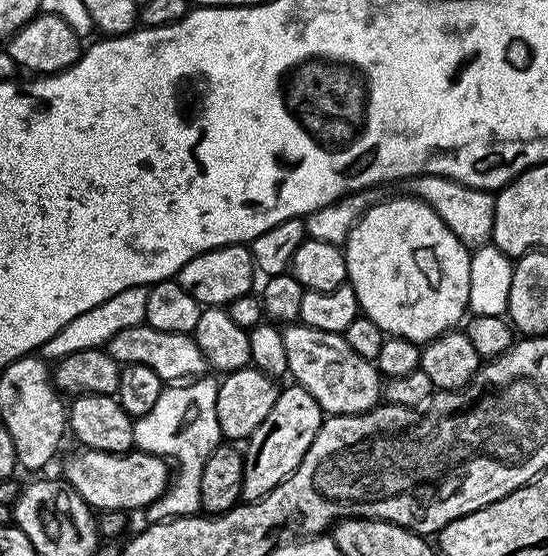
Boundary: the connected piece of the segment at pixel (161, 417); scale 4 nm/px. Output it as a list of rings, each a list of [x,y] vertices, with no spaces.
[[[201,375],[187,383],[169,384],[162,395],[158,395],[158,403],[154,403],[151,411],[135,418],[135,448],[180,464],[180,470],[174,473],[174,487],[148,506],[146,516],[149,522],[171,521],[174,517],[190,517],[201,512],[200,484],[204,458],[210,456],[222,441],[216,410],[216,387],[217,382],[211,381],[208,375]]]

